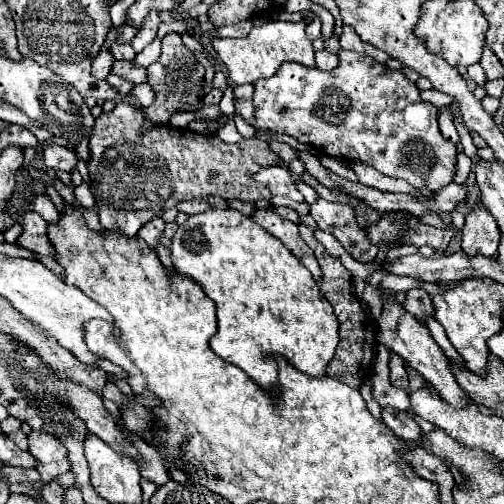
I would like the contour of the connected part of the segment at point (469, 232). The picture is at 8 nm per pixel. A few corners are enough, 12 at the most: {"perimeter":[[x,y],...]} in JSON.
{"perimeter":[[483,206],[467,214],[461,248],[495,256],[499,226]]}

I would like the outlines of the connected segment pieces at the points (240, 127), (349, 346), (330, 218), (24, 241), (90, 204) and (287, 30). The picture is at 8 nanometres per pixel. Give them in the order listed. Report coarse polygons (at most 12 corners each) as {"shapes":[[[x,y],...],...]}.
{"shapes":[[[237,112],[231,118],[238,132],[245,139],[256,136],[256,130]],[[313,230],[319,288],[339,320],[339,346],[327,376],[359,388],[369,378],[375,320],[351,294],[351,274]],[[319,198],[317,226],[333,234],[355,260],[370,262],[378,248],[355,224],[349,206]],[[37,212],[23,214],[17,244],[53,256],[47,222]],[[83,182],[73,190],[77,202],[93,210],[95,198],[89,186]],[[267,22],[247,38],[213,38],[235,84],[283,62],[315,66],[307,22]]]}

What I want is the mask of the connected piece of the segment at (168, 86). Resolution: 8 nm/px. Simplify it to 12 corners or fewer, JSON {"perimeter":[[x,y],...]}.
{"perimeter":[[179,34],[147,66],[155,126],[203,100],[203,66]]}

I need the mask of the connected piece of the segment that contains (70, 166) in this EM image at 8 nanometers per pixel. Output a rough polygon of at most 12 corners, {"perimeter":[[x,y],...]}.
{"perimeter":[[43,146],[45,164],[73,172],[77,156],[71,148]]}

